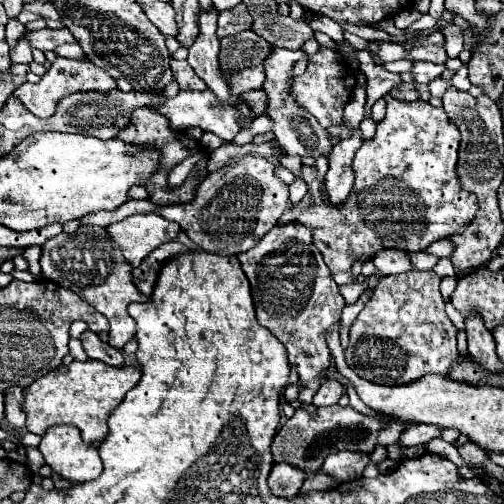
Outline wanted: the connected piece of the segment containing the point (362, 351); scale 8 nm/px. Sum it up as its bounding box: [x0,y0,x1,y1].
[345,270,459,386]

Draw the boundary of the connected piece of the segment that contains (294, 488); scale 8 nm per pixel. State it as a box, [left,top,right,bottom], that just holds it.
[269,462,305,498]

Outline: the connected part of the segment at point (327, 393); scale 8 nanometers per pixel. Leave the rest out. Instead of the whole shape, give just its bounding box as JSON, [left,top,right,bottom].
[313,380,343,406]

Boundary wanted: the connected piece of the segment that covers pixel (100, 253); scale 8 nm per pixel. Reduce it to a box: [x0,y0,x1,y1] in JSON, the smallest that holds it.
[41,224,145,348]

